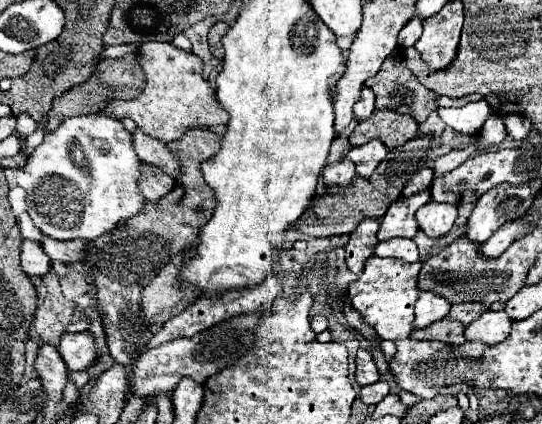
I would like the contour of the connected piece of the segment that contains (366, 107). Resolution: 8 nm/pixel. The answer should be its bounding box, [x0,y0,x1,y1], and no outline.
[353,87,375,119]

